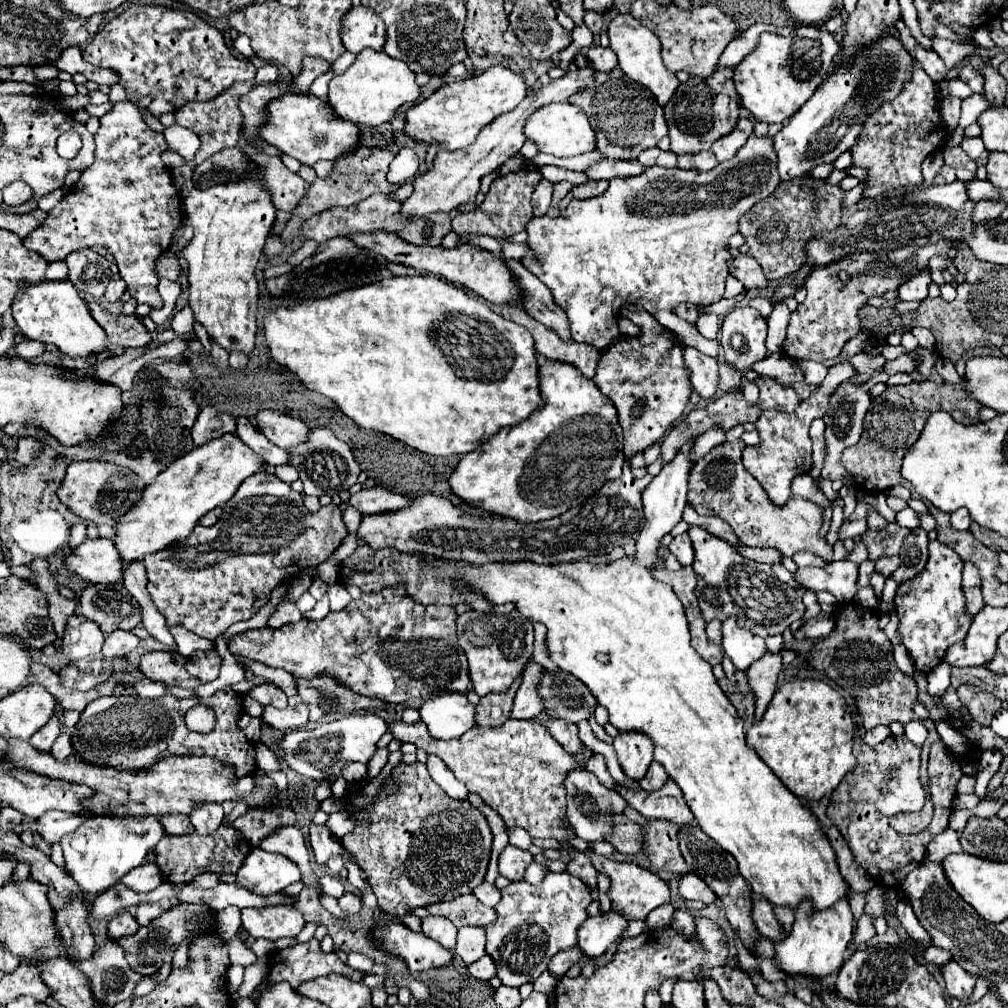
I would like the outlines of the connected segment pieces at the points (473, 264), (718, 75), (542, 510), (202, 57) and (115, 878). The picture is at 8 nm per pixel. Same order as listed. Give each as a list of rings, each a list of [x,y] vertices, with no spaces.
[[[383,229],[373,231],[373,233],[353,233],[353,235],[349,235],[349,239],[355,245],[359,245],[361,249],[369,249],[369,251],[375,251],[377,255],[387,257],[387,261],[391,261],[391,263],[401,263],[401,265],[413,267],[417,273],[429,273],[429,275],[441,277],[449,283],[463,285],[495,305],[521,301],[521,297],[517,293],[519,285],[515,285],[515,279],[511,277],[509,269],[503,265],[503,261],[499,261],[499,257],[495,257],[493,253],[489,253],[485,249],[471,247],[471,245],[459,245],[453,249],[415,247],[415,245],[403,241],[403,237],[399,237],[397,233],[389,233]]]
[[[719,67],[709,77],[689,77],[677,87],[675,95],[663,109],[673,153],[681,155],[709,151],[713,141],[735,129],[739,119],[739,95],[733,85],[733,67]]]
[[[547,361],[539,369],[539,385],[543,407],[535,409],[529,419],[515,427],[501,429],[479,449],[461,457],[449,475],[449,487],[467,505],[477,505],[491,515],[513,517],[521,523],[535,523],[559,517],[573,507],[583,505],[591,493],[599,491],[603,483],[619,477],[623,467],[623,435],[617,423],[615,405],[599,393],[597,385],[583,377],[579,369],[561,361]]]
[[[131,5],[121,15],[111,19],[89,45],[83,47],[83,59],[99,65],[109,67],[119,75],[119,85],[125,87],[129,101],[137,103],[145,95],[153,95],[153,101],[149,103],[149,111],[153,117],[159,117],[163,113],[175,113],[183,105],[191,101],[209,101],[215,99],[227,85],[235,81],[247,81],[255,77],[255,67],[243,59],[237,59],[229,53],[225,39],[221,31],[211,27],[201,17],[191,17],[191,23],[195,23],[191,29],[183,31],[171,31],[171,33],[157,33],[155,23],[159,21],[159,7],[155,5]]]
[[[91,817],[91,821],[81,823],[77,831],[69,833],[61,841],[65,871],[79,885],[83,899],[87,895],[101,895],[119,883],[121,877],[125,877],[131,869],[143,865],[143,859],[155,849],[163,835],[165,831],[159,823],[159,817]]]

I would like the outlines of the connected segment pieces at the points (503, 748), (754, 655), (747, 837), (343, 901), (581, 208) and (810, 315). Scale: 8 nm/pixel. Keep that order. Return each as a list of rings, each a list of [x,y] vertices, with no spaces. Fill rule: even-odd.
[[[509,719],[499,727],[473,727],[467,733],[463,733],[459,739],[449,739],[449,741],[435,741],[429,733],[427,727],[419,723],[403,723],[403,721],[389,721],[387,731],[393,735],[397,741],[409,741],[417,747],[421,747],[427,755],[437,755],[445,761],[449,771],[467,785],[471,793],[477,793],[491,809],[495,809],[501,819],[505,821],[507,827],[523,827],[531,837],[541,837],[541,839],[557,839],[561,843],[573,839],[571,831],[561,827],[561,819],[565,817],[565,789],[563,789],[563,777],[579,767],[575,761],[571,761],[571,755],[551,737],[551,733],[537,723],[535,719],[529,721],[517,721]],[[525,733],[533,733],[533,743]]]
[[[735,617],[723,621],[723,651],[739,671],[747,671],[759,657],[765,655],[767,647],[763,637],[737,625]]]
[[[695,439],[687,441],[681,451],[673,457],[673,461],[669,461],[667,465],[663,465],[661,473],[657,477],[653,477],[653,481],[647,485],[647,489],[643,491],[643,513],[645,513],[645,525],[639,533],[639,539],[637,539],[637,553],[633,557],[623,557],[623,559],[617,559],[609,565],[591,565],[587,561],[575,561],[575,563],[559,563],[559,565],[535,565],[531,561],[521,561],[519,565],[471,565],[471,563],[461,563],[461,561],[445,561],[445,559],[437,559],[437,557],[427,557],[429,561],[429,567],[425,567],[423,571],[427,569],[433,569],[433,571],[439,571],[439,567],[449,567],[449,569],[455,569],[455,571],[461,571],[465,575],[465,581],[469,581],[473,585],[475,591],[481,591],[489,601],[493,603],[507,603],[507,601],[513,601],[517,603],[517,609],[523,617],[531,619],[533,623],[539,621],[547,627],[547,645],[549,645],[549,655],[551,659],[567,673],[575,675],[577,679],[581,679],[589,691],[593,693],[593,697],[597,699],[599,705],[603,705],[607,711],[609,711],[609,723],[619,729],[619,731],[637,731],[637,733],[643,733],[647,735],[649,739],[653,739],[655,743],[655,755],[653,759],[657,763],[661,763],[667,771],[667,775],[681,787],[683,791],[683,797],[689,805],[689,809],[693,811],[695,819],[699,821],[701,829],[713,839],[717,841],[725,851],[729,851],[735,859],[737,859],[737,865],[739,865],[739,873],[743,875],[743,879],[751,885],[753,893],[765,897],[771,905],[781,905],[781,907],[791,907],[791,909],[797,909],[801,901],[805,899],[811,899],[813,903],[813,911],[821,911],[821,909],[829,909],[833,903],[837,903],[839,899],[845,899],[851,891],[849,883],[843,879],[841,871],[839,871],[839,865],[837,865],[837,857],[835,857],[835,851],[827,839],[827,835],[823,833],[817,817],[779,781],[779,777],[775,777],[775,773],[771,773],[771,769],[767,769],[767,765],[763,765],[763,761],[759,761],[759,755],[755,751],[751,751],[751,747],[747,745],[745,741],[745,729],[743,729],[743,719],[737,715],[735,707],[731,705],[731,701],[725,697],[725,693],[721,691],[721,687],[717,685],[717,679],[711,671],[711,665],[707,661],[703,661],[703,657],[691,647],[689,643],[689,625],[687,625],[687,619],[685,619],[685,613],[683,613],[683,607],[681,607],[681,601],[677,599],[677,595],[673,593],[673,589],[661,581],[655,581],[651,577],[651,565],[653,561],[657,559],[657,549],[659,549],[659,541],[663,535],[667,535],[683,517],[683,509],[687,505],[687,485],[689,485],[689,473],[691,473],[691,449],[695,445]],[[597,653],[605,653],[609,657],[607,663],[601,663],[597,661]]]
[[[345,891],[343,897],[339,899],[339,905],[343,911],[347,913],[357,913],[361,909],[361,897],[357,893],[351,893],[351,891]]]
[[[751,135],[735,157],[711,171],[651,165],[637,177],[611,179],[609,189],[599,197],[571,201],[555,219],[533,217],[525,227],[531,255],[521,263],[549,287],[555,305],[567,315],[575,341],[605,351],[621,335],[617,327],[621,305],[637,303],[649,309],[683,345],[717,357],[719,345],[701,337],[696,325],[678,318],[673,307],[683,301],[711,305],[723,297],[727,263],[731,261],[727,241],[737,233],[739,217],[771,195],[779,183],[771,137]],[[665,185],[679,185],[679,189],[665,191]],[[721,185],[731,185],[731,199],[719,193]],[[709,205],[709,241],[643,241],[643,233],[697,233],[697,213]]]
[[[939,241],[939,245],[905,247],[891,253],[855,253],[855,257],[845,257],[835,265],[813,269],[805,281],[807,299],[791,313],[787,339],[783,343],[785,355],[793,361],[807,359],[819,363],[837,357],[843,345],[859,333],[857,311],[865,307],[869,297],[895,291],[907,277],[913,277],[919,269],[927,269],[927,261],[935,253],[949,253],[951,249],[953,245],[949,241]],[[841,271],[847,273],[847,281],[839,277]]]

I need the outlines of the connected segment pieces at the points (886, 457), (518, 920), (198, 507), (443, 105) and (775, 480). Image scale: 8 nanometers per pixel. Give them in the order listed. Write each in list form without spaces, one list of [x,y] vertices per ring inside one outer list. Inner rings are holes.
[[[933,381],[911,383],[911,385],[897,385],[887,387],[885,393],[871,401],[871,407],[865,417],[865,431],[857,445],[843,451],[843,467],[855,477],[857,489],[863,491],[885,491],[893,485],[905,485],[901,477],[901,461],[905,451],[917,441],[919,433],[923,431],[925,419],[933,411],[947,411],[947,413],[971,413],[971,423],[979,423],[979,405],[975,399],[967,397],[963,383],[957,385],[937,385]]]
[[[549,871],[541,885],[527,881],[509,883],[501,895],[495,907],[497,921],[485,927],[485,953],[495,961],[495,977],[503,985],[521,987],[523,983],[533,983],[557,951],[577,945],[577,929],[587,919],[587,905],[593,899],[587,885],[567,871]]]
[[[235,435],[195,447],[191,453],[183,455],[163,473],[159,473],[155,481],[145,487],[141,501],[119,517],[113,545],[119,551],[121,561],[133,563],[143,559],[147,553],[165,551],[171,545],[187,539],[205,513],[227,503],[239,485],[259,471],[263,471],[263,459],[255,457],[255,453],[251,453],[251,449],[247,449],[247,445],[243,445]]]
[[[501,65],[489,67],[481,75],[473,75],[437,89],[429,99],[411,107],[407,111],[405,133],[411,139],[425,145],[437,143],[439,149],[469,147],[485,125],[489,125],[495,117],[513,111],[525,97],[527,97],[527,85],[521,75]]]
[[[839,363],[829,369],[825,381],[821,387],[811,393],[809,399],[805,399],[793,413],[783,413],[783,411],[763,411],[761,417],[757,419],[757,431],[761,435],[759,445],[755,447],[745,447],[743,449],[743,465],[747,467],[749,473],[763,485],[771,501],[777,505],[783,505],[791,497],[791,481],[799,473],[807,473],[811,469],[811,437],[809,437],[809,421],[815,417],[823,417],[823,411],[827,411],[827,401],[829,395],[835,391],[835,387],[845,381],[847,377],[853,377],[857,371],[851,363]]]

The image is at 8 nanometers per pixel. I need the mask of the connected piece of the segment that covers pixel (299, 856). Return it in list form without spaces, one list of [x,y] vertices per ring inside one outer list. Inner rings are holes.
[[[283,827],[283,829],[277,829],[277,833],[273,833],[271,837],[263,839],[261,849],[269,851],[269,853],[279,853],[287,859],[291,859],[299,871],[301,871],[301,881],[309,887],[313,887],[315,891],[321,891],[321,885],[319,885],[319,879],[313,875],[311,871],[311,865],[309,865],[309,851],[305,847],[305,839],[301,835],[301,831],[297,827]]]

